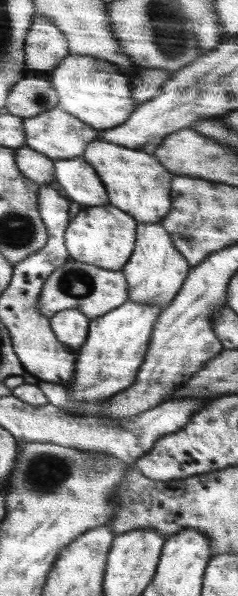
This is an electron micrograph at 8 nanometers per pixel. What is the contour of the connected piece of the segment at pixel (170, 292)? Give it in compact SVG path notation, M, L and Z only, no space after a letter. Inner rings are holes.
M138 222L137 243L130 262L121 270L130 285L129 301L160 305L164 310L182 290L191 271L186 257L175 248L173 236L161 222Z

